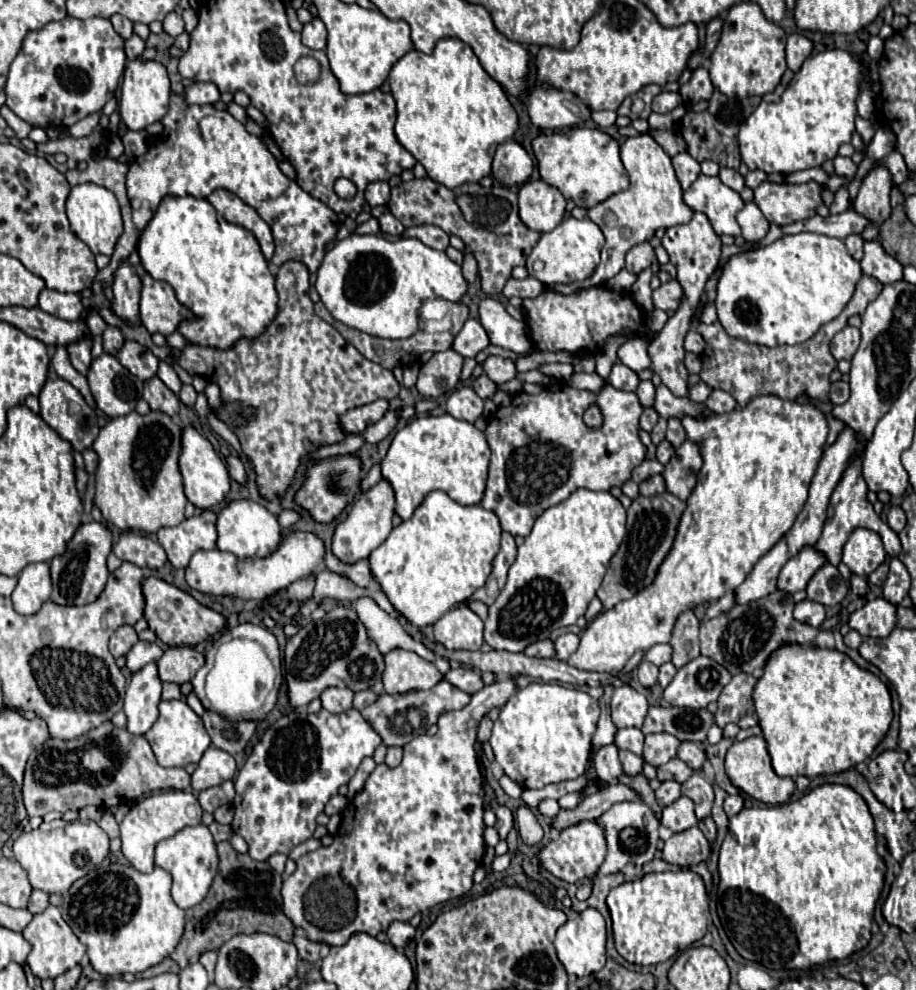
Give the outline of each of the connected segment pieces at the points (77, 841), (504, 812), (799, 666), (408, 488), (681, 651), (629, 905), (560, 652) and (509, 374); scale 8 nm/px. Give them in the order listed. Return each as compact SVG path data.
M56 819L50 823L42 823L38 829L30 833L22 833L14 841L14 859L26 869L30 885L34 889L52 893L66 893L72 883L84 877L90 869L100 865L110 853L108 835L98 827L96 821L64 821Z
M500 805L496 809L496 825L494 827L500 833L500 839L506 839L508 831L514 827L514 813L506 805Z
M784 645L768 659L764 675L754 687L754 707L768 745L772 767L780 777L818 777L848 771L866 761L886 737L892 721L888 687L870 671L860 669L848 655L836 649Z
M446 413L446 415L438 415L438 417L416 417L406 427L402 427L394 435L394 439L390 443L390 449L388 449L386 457L382 459L380 467L382 467L382 477L390 483L392 491L394 491L396 513L402 519L410 519L414 509L434 489L440 489L440 491L448 493L460 505L480 503L480 499L484 495L484 487L486 487L488 463L490 463L490 447L486 443L484 433L478 431L472 423L454 419L452 415Z
M684 611L672 629L672 639L670 645L674 649L672 653L672 663L676 669L684 667L688 661L696 659L700 655L700 645L698 645L698 627L700 621L692 611Z
M688 869L682 871L666 871L666 873L650 873L638 881L622 883L614 887L608 894L608 909L612 919L615 948L628 963L634 965L654 965L672 959L682 953L692 943L700 941L706 935L708 925L708 895L704 889L704 881L698 873Z
M564 633L564 635L560 635L560 637L554 641L556 659L566 661L566 659L578 649L578 643L580 643L580 637L574 635L574 633Z
M490 355L484 363L482 363L482 369L484 373L496 383L496 385L502 385L510 379L516 377L516 367L514 367L514 361L510 359L502 359L502 357L496 357L496 355Z

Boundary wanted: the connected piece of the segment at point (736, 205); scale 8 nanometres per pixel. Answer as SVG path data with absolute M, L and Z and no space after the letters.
M700 175L684 193L684 203L694 211L698 207L710 219L716 235L740 235L736 213L744 207L744 201L718 177Z

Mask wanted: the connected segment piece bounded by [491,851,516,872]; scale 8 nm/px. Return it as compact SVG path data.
M508 851L504 855L497 856L491 864L492 870L494 872L502 872L506 870L509 867L511 860L515 857L515 853L516 852Z

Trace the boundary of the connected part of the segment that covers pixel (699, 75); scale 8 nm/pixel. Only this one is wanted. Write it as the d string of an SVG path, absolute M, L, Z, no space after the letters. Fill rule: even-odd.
M704 67L694 69L690 81L684 83L682 89L680 89L680 95L682 95L686 105L694 105L698 101L706 101L706 99L712 97L712 93L714 93L714 85L712 85L710 75L708 75L708 71Z

